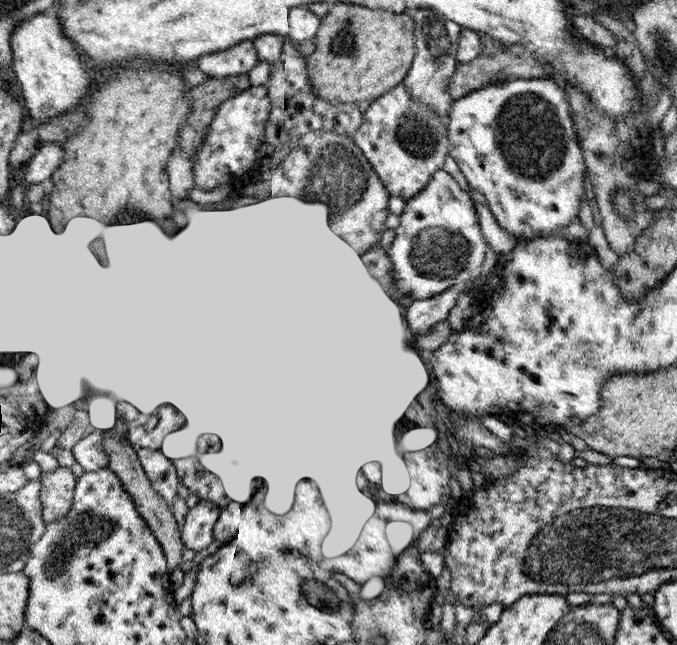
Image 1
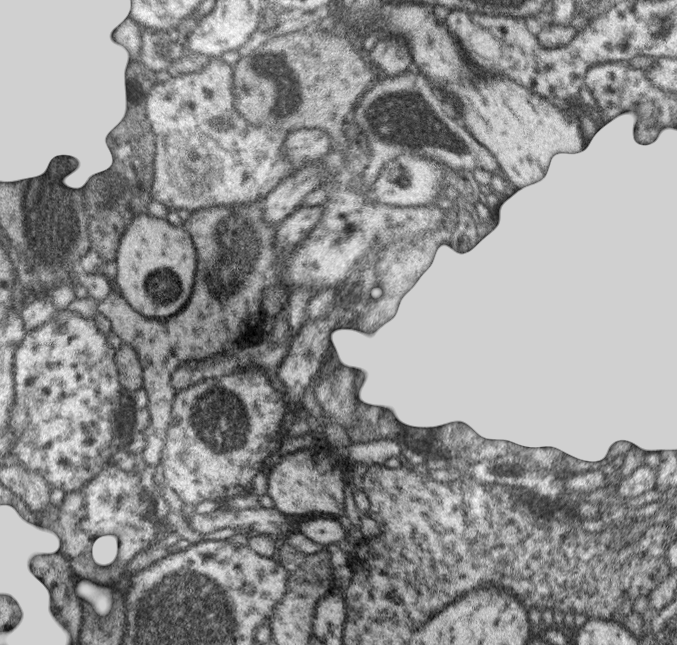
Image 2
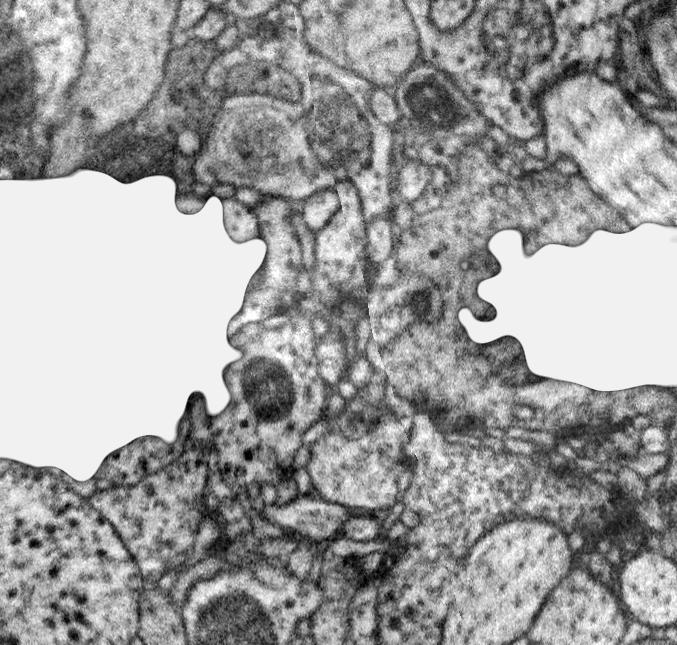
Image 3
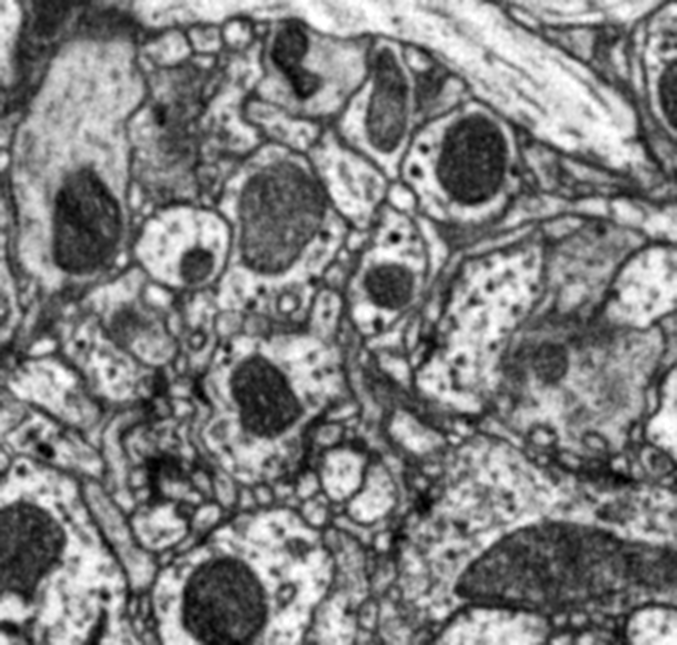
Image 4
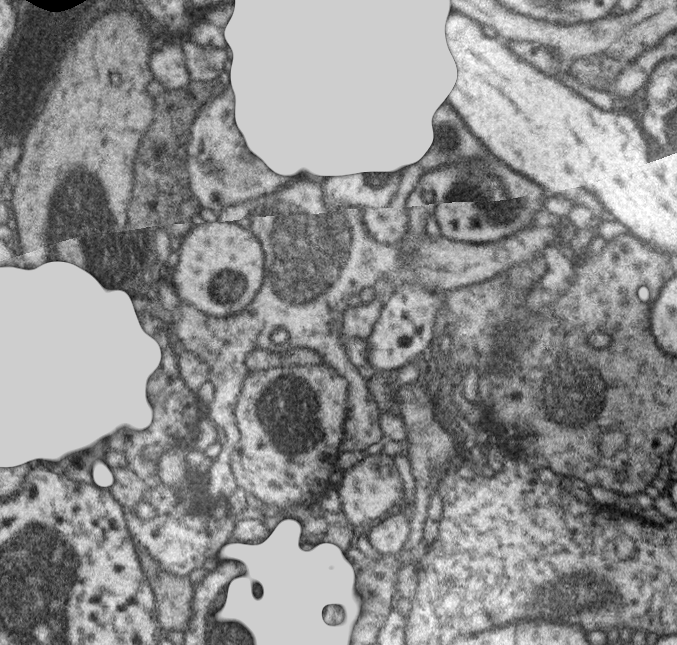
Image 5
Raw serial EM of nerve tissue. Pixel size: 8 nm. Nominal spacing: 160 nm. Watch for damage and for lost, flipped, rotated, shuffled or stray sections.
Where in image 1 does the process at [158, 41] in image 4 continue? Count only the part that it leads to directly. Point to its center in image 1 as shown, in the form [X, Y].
[239, 61]

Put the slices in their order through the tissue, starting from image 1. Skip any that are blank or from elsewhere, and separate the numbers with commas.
1, 4, 5, 2, 3

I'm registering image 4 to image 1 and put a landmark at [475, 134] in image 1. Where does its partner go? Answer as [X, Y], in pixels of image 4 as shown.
[424, 156]

